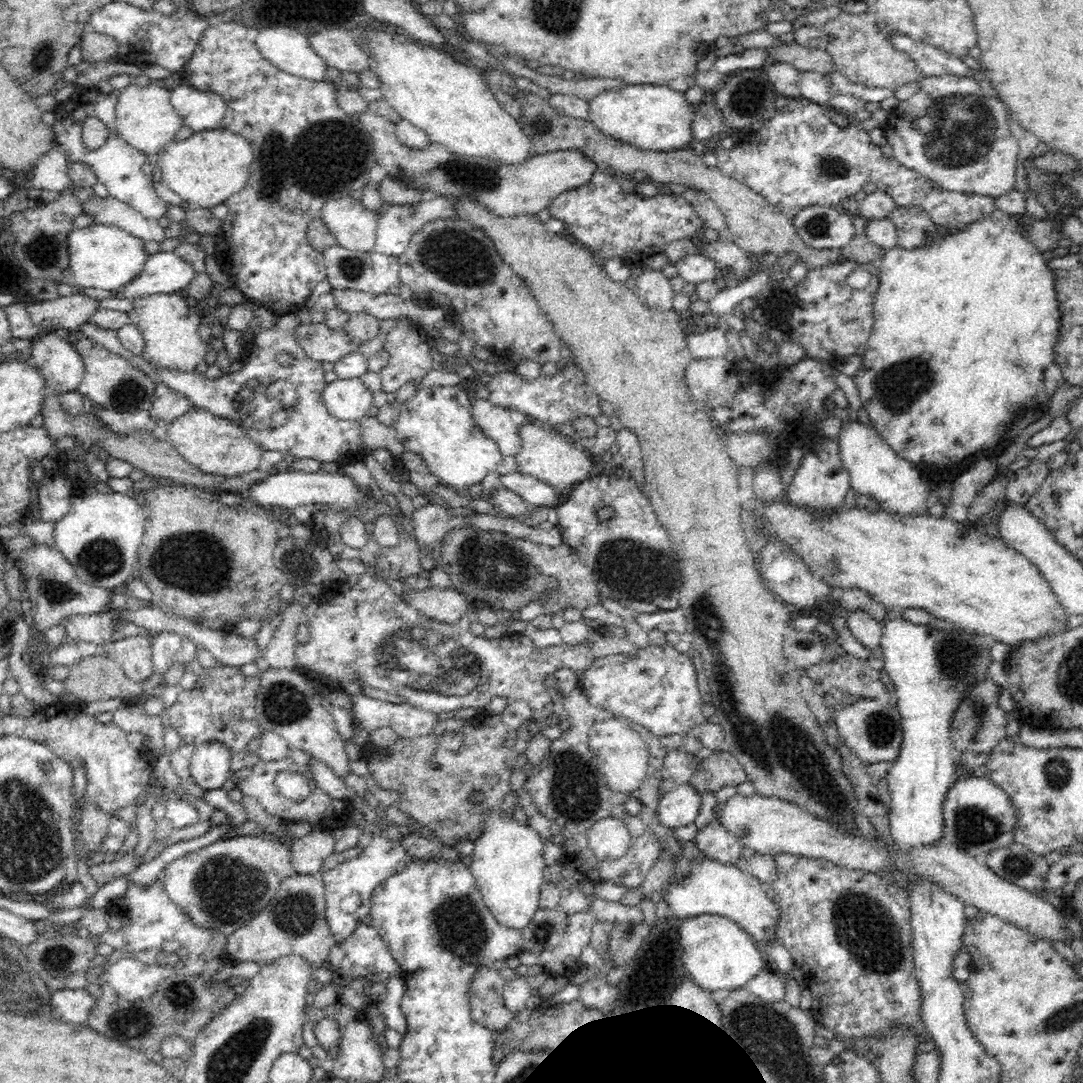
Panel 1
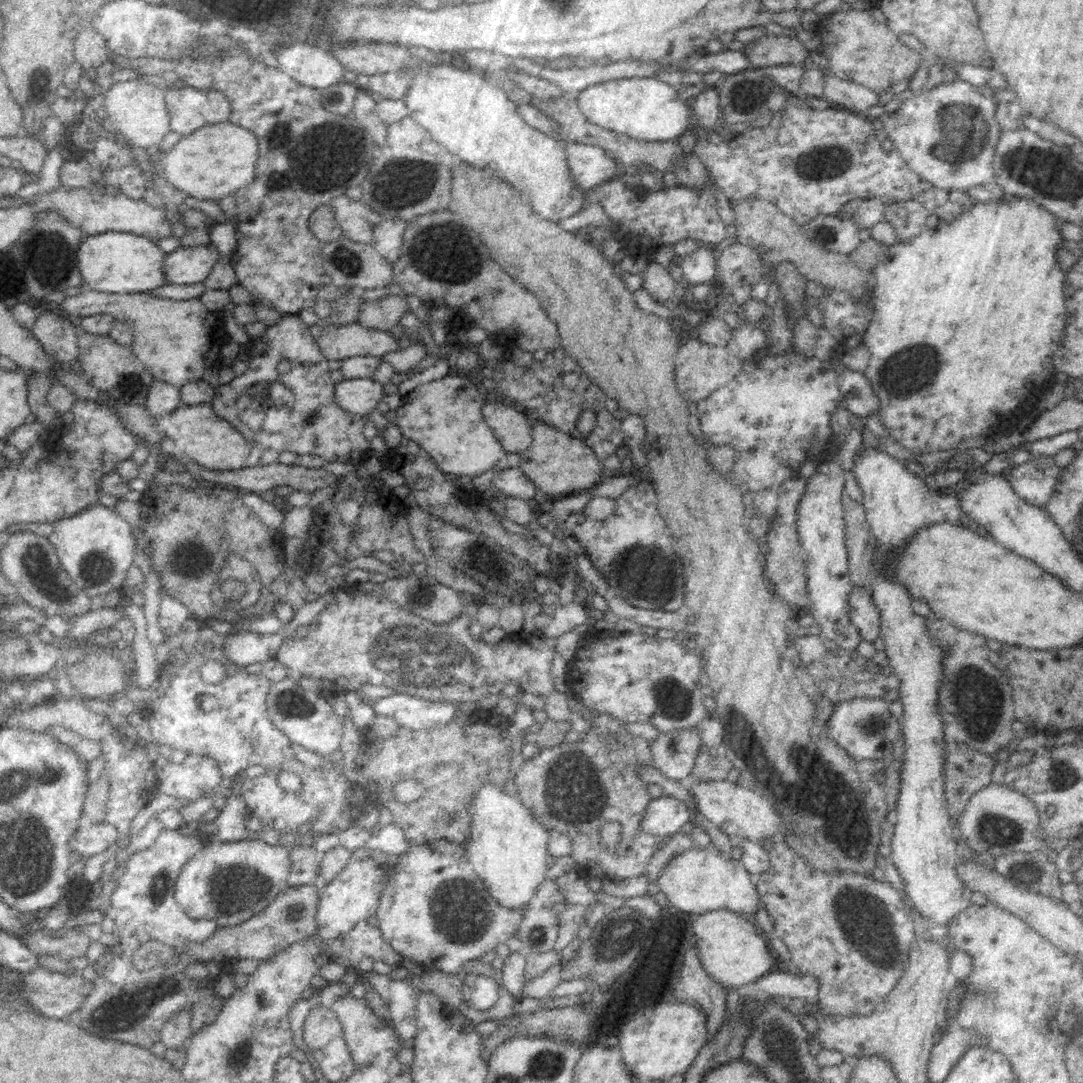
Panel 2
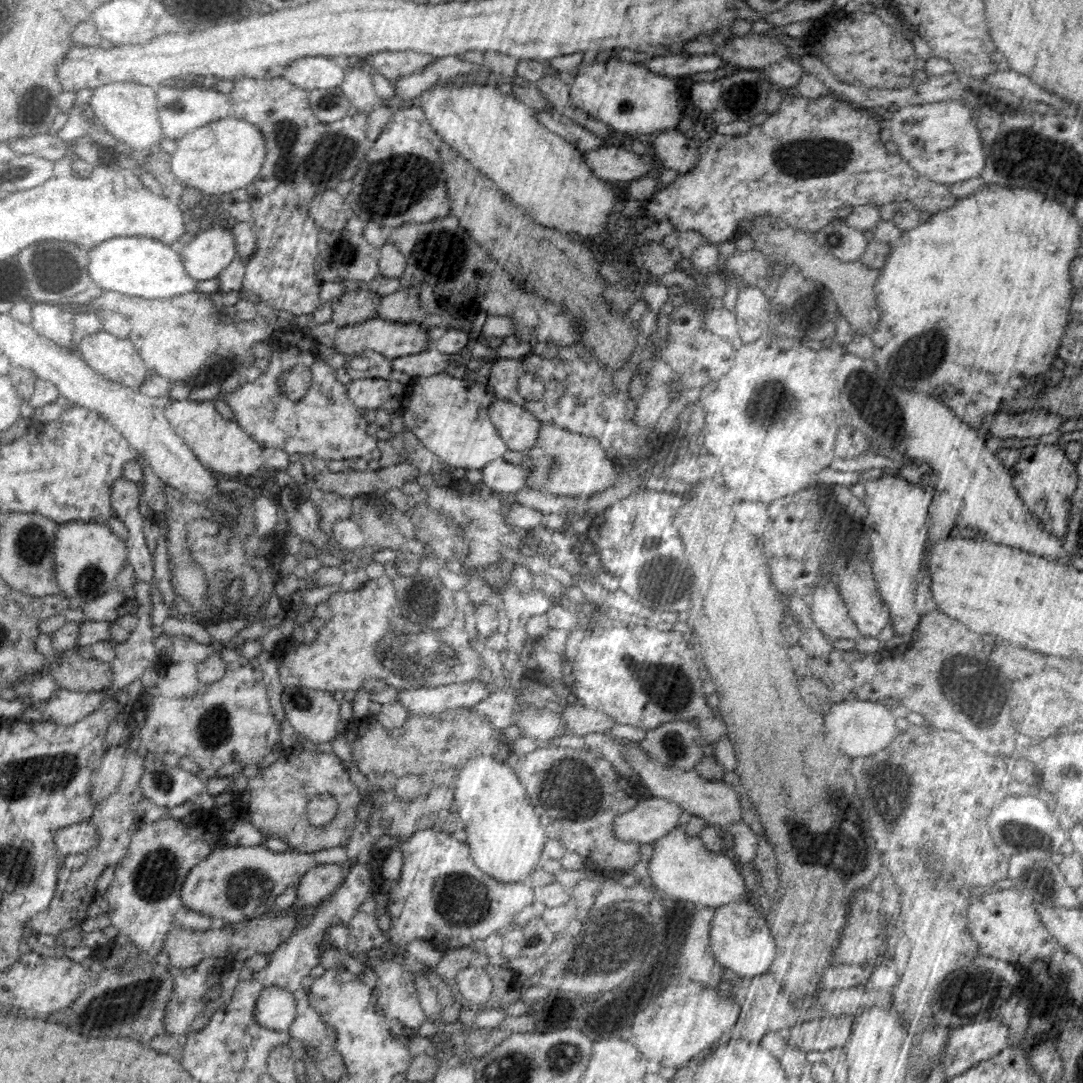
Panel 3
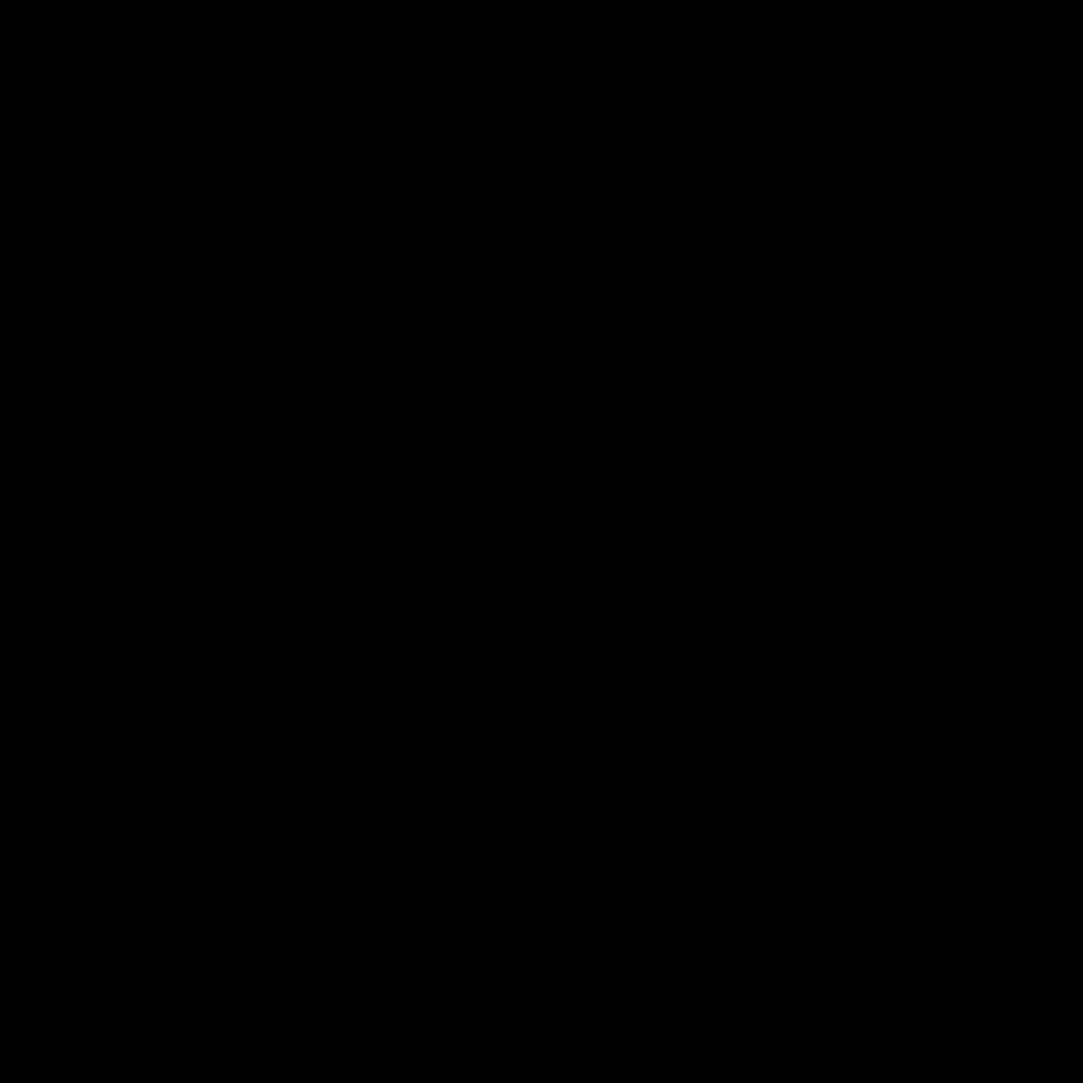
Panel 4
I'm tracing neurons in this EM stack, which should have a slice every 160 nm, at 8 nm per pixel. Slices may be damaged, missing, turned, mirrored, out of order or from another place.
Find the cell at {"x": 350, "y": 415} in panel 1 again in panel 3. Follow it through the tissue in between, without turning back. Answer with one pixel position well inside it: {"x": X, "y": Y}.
{"x": 366, "y": 393}

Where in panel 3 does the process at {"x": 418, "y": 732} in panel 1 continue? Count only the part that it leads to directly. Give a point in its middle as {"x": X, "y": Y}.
{"x": 420, "y": 701}

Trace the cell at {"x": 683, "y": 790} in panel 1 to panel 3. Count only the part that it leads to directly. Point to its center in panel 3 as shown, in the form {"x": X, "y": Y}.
{"x": 652, "y": 819}

